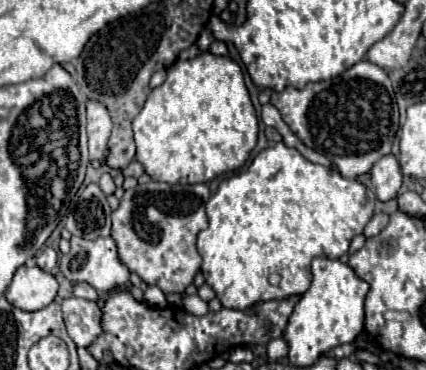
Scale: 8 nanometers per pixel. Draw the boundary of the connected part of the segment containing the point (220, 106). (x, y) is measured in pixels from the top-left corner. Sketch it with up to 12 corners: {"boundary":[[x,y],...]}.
{"boundary":[[176,61],[132,121],[152,181],[240,169],[258,119],[242,69]]}

